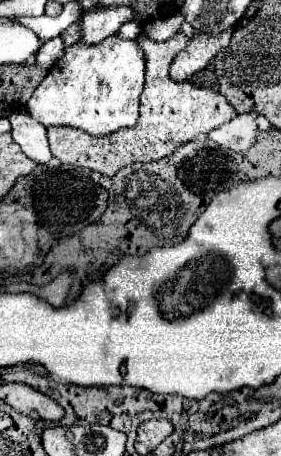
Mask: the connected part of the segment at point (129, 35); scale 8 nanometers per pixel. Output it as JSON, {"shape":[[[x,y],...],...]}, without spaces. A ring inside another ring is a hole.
{"shape":[[[128,22],[124,28],[120,28],[120,32],[118,32],[118,36],[120,38],[126,38],[126,40],[134,40],[134,38],[138,38],[142,34],[142,26],[138,26],[136,22]]]}

